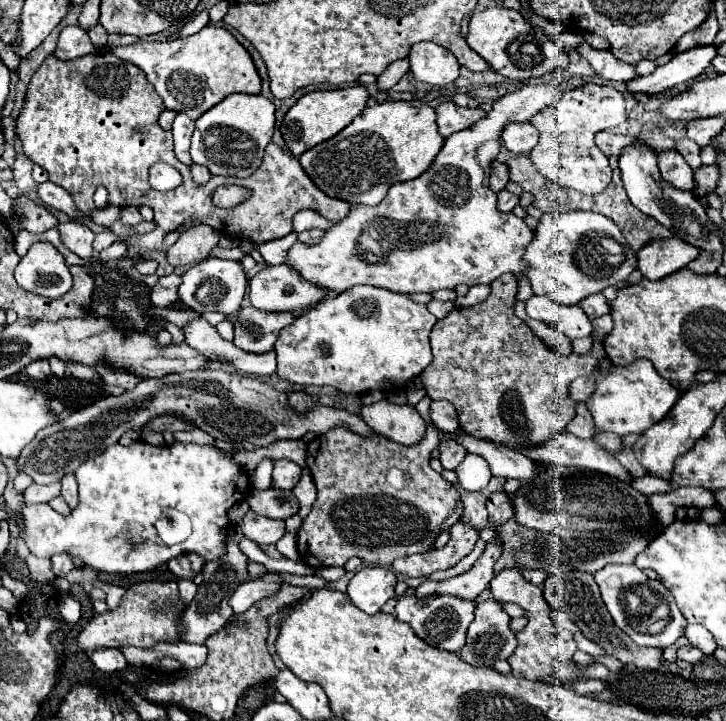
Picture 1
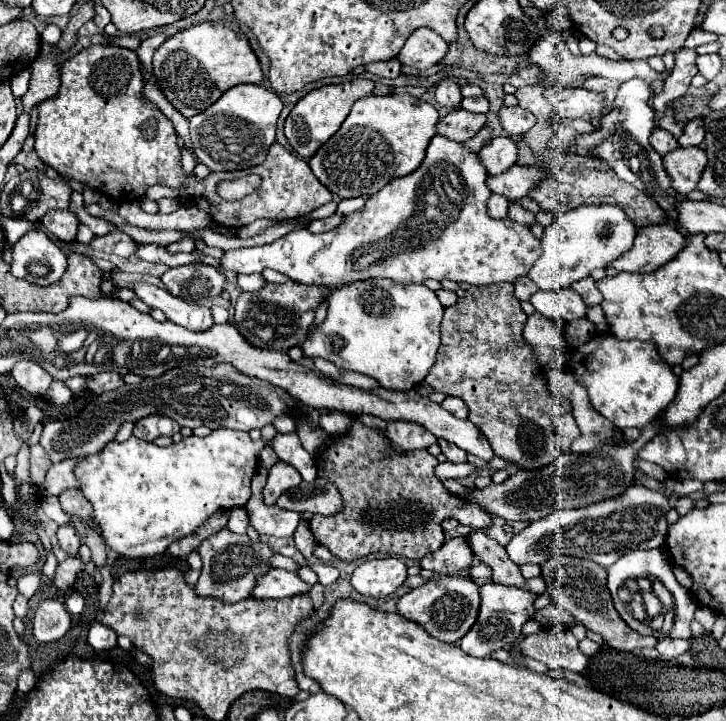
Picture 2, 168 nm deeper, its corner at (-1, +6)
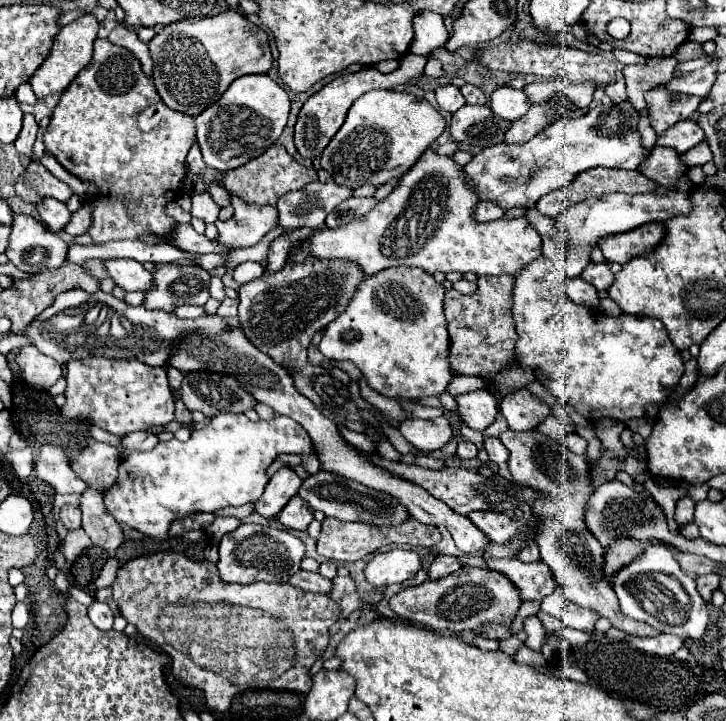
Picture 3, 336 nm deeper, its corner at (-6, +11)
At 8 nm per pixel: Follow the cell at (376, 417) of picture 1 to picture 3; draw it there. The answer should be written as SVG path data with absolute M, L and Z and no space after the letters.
M446 417L436 419L408 419L400 423L402 437L420 451L436 451L452 441L454 429Z

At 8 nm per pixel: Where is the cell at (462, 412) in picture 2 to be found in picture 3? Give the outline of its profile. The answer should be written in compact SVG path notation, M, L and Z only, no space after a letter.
M478 389L470 393L462 393L456 397L458 411L462 415L462 421L474 429L484 431L488 425L496 419L496 397L488 389Z

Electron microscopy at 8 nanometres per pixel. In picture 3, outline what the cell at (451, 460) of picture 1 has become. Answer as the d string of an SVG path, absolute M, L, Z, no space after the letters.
M460 441L456 455L458 455L460 459L474 459L474 457L478 455L478 449L476 449L476 445L470 443L470 441Z

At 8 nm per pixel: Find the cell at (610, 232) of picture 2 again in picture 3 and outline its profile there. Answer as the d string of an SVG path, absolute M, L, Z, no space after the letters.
M614 193L614 195L604 195L598 199L588 199L584 203L578 203L570 209L566 209L558 219L556 225L558 229L564 231L564 239L568 243L566 247L566 259L556 261L558 269L564 271L566 277L576 277L584 271L584 267L590 263L590 245L598 243L600 237L616 235L616 233L626 233L630 229L636 229L648 221L666 221L676 215L684 215L692 209L688 195L686 193L666 193L666 195L624 195L624 193Z

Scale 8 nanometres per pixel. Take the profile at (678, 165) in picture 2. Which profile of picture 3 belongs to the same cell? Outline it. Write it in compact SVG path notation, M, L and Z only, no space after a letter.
M656 145L638 171L662 187L672 187L688 171L688 167L680 163L680 155L676 151Z

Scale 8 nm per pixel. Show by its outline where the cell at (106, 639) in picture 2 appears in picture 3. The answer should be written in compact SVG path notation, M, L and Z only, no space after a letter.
M94 601L94 603L88 607L88 619L92 621L94 627L98 627L98 629L102 629L102 631L108 631L108 629L112 629L114 613L112 613L112 609L110 609L106 603Z

